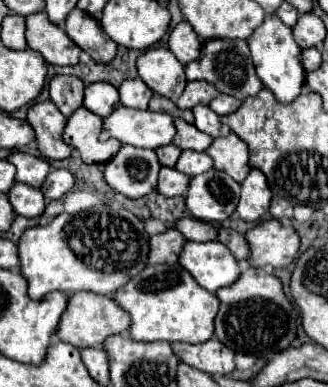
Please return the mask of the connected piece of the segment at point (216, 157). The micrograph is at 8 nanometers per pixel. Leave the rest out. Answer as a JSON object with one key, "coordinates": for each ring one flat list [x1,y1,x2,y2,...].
{"coordinates":[[233,132,225,138,215,138,213,144,205,152,213,158,213,162,215,162,213,166,217,170,227,172,237,182,243,182,251,170,247,144,243,140,239,140,239,136,235,136]]}

